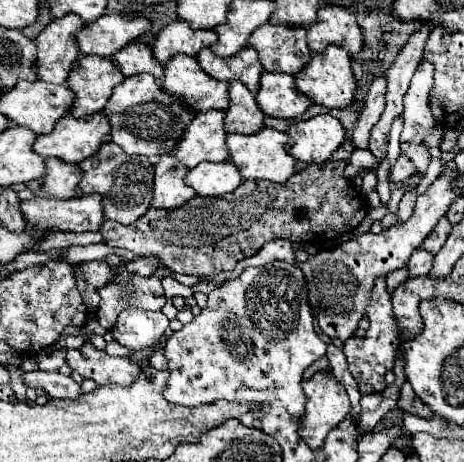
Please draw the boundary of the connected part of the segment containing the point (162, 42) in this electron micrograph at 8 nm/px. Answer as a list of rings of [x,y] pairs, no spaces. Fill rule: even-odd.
[[[177,20],[167,24],[151,44],[153,56],[165,64],[177,54],[195,56],[205,46],[213,46],[217,42],[217,34],[211,30],[193,30],[185,20]]]

